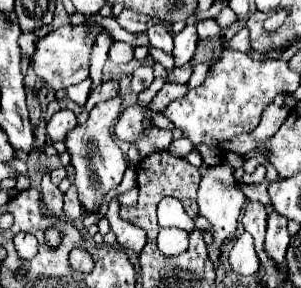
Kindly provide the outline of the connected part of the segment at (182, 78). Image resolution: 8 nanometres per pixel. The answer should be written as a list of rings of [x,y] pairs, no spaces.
[[[183,65],[183,67],[173,67],[171,71],[165,71],[165,83],[171,83],[171,85],[183,85],[191,75],[191,65]]]

